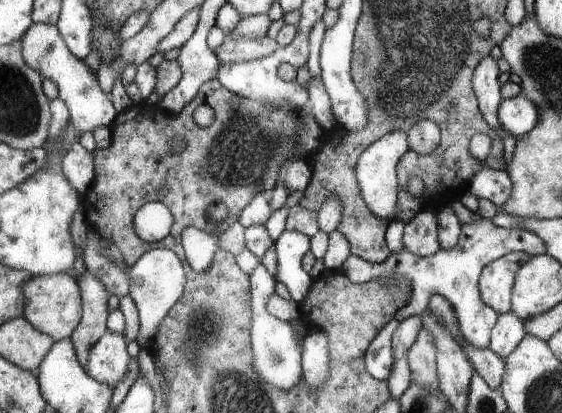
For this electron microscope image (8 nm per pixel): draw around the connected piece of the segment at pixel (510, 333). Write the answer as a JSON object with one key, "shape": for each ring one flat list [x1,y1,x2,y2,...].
{"shape":[[513,311,502,314,498,318,498,326,494,326,494,342,490,342,490,349,506,359,526,337,525,322]]}

